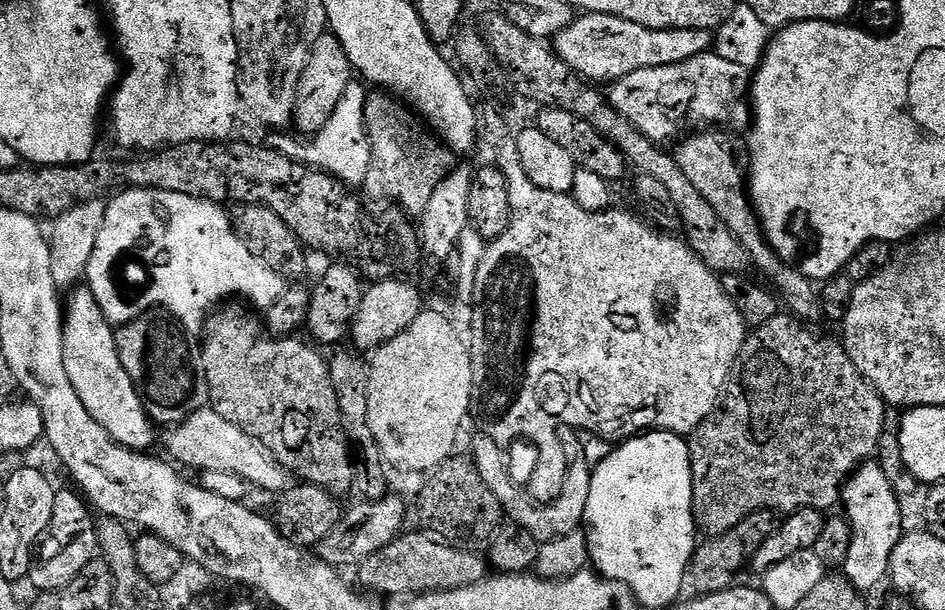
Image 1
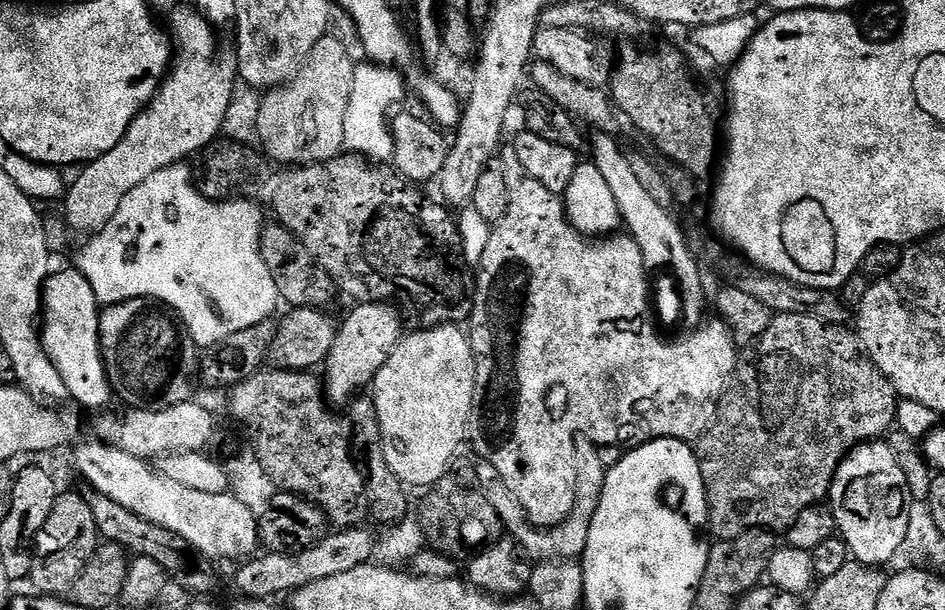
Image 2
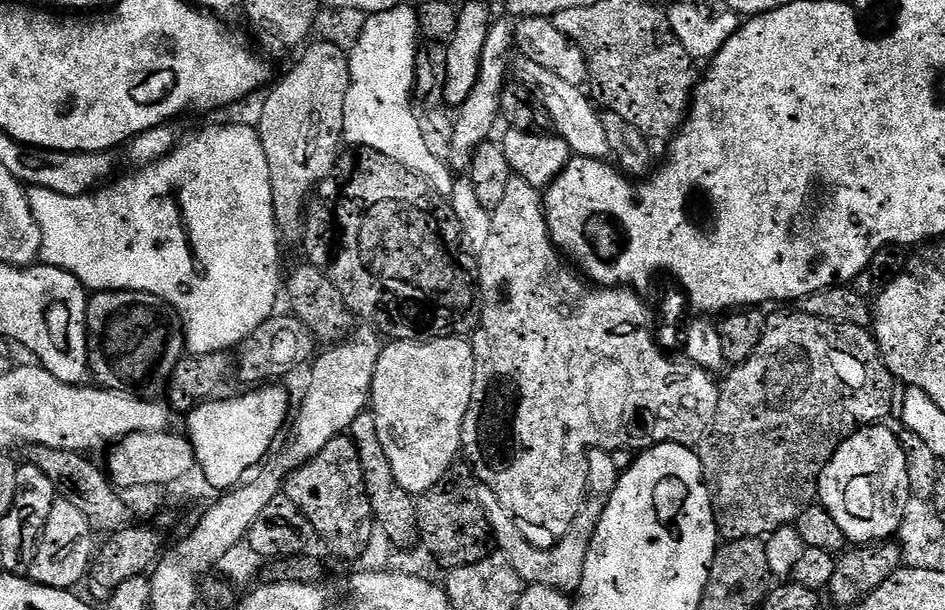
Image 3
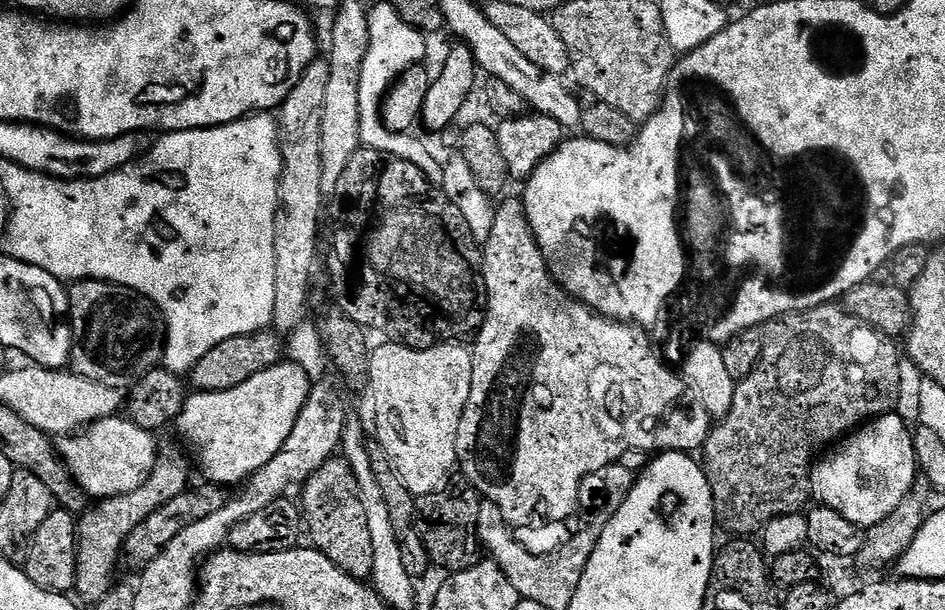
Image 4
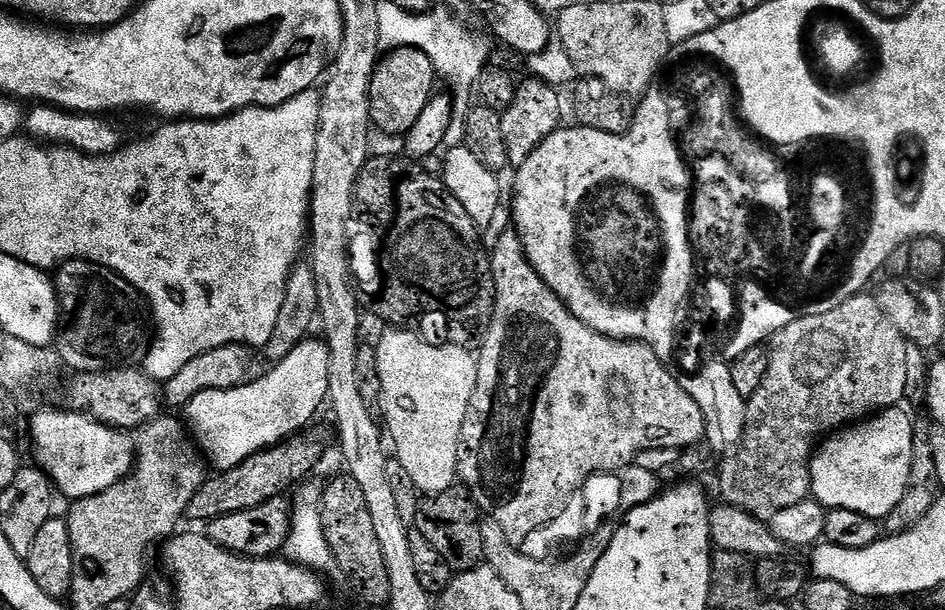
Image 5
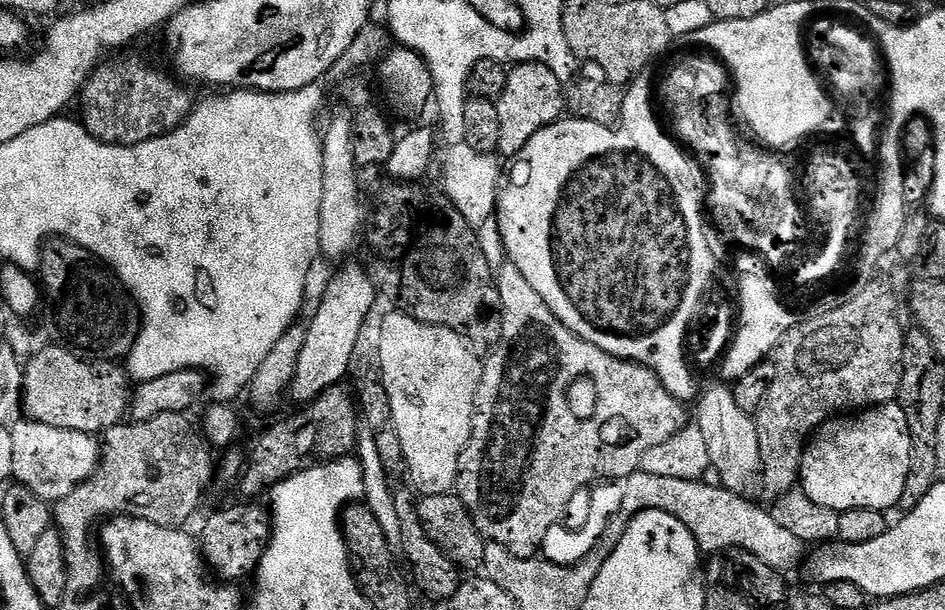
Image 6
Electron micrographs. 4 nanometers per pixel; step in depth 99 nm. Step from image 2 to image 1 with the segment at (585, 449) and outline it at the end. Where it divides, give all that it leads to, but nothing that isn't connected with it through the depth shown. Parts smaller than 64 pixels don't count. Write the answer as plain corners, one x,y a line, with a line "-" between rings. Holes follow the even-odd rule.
565,427
559,429
558,435
560,444
568,455
569,477
576,479
577,476
580,479
580,485
572,492
573,498
576,499
576,504
566,505
564,512
560,509
560,506
562,506
560,500
552,500
548,504
539,504
521,485
520,489
512,481
512,472
508,469
507,462
504,461
505,449
496,444
489,436
476,434
476,437
472,440
472,452
470,451
471,459
475,460
478,466
478,474
482,474
482,482
486,482
490,494
494,494
494,498
498,498
500,508
503,510
505,517
511,523
517,524
522,530
534,534
534,538
539,540
541,544
577,531
583,525
584,515
586,514
586,501
590,499
593,465
591,463
588,464
588,456
584,453
583,446
580,445
579,438
581,439
581,437
578,435
577,429

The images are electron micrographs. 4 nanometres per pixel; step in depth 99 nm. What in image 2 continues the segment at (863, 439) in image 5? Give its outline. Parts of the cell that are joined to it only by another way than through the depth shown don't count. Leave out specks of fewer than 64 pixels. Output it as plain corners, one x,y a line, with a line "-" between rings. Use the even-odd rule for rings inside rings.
869,442
848,454
832,480
830,507
836,519
837,533
848,543
851,559
858,564
888,566
898,546
905,541
907,523
910,522
910,497
906,474
899,466
898,458
888,442

